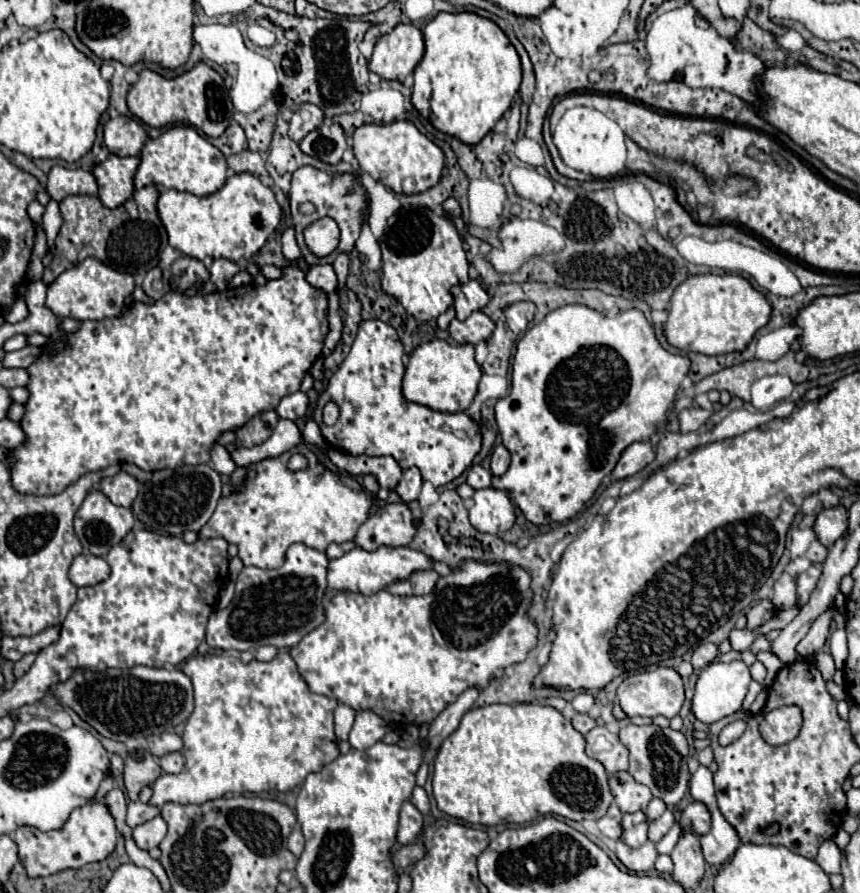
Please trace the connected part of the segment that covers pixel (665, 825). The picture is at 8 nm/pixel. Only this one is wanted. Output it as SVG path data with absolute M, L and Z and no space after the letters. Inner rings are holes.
M666 810L660 818L656 818L648 824L648 838L652 842L660 842L662 836L672 828L672 824L674 824L674 814L670 810Z

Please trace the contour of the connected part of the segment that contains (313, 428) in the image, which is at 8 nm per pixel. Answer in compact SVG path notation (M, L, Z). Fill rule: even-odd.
M314 420L306 422L306 426L302 430L302 438L304 438L306 444L314 444L318 448L326 448L326 442L324 442L324 438L320 434L320 428L318 428L318 424Z

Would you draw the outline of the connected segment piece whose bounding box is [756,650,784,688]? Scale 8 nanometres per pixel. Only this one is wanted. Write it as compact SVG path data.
M770 650L758 652L758 656L756 656L756 658L766 658L764 660L765 667L767 669L767 676L763 685L765 688L769 688L777 676L778 666L780 665L781 668L783 668L784 665L777 656L774 656L774 654L770 652Z

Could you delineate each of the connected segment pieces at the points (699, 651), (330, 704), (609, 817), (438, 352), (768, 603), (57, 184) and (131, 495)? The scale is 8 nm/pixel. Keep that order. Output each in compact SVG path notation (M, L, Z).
M712 642L700 644L700 646L694 650L694 654L692 654L692 666L694 666L694 668L706 668L710 662L714 662L714 658L716 658L718 654L720 654L718 644L712 644Z
M282 650L278 652L276 658L272 658L270 662L258 662L258 660L252 660L250 664L242 664L240 658L234 658L234 656L218 656L218 654L208 654L208 656L194 656L190 660L186 660L180 668L186 676L190 676L192 680L192 686L194 686L194 710L186 722L186 728L184 728L184 734L182 734L182 740L184 740L184 770L180 774L162 774L154 784L152 784L152 798L150 798L150 806L158 806L162 808L166 802L176 802L176 804L204 804L208 800L216 800L216 798L222 798L226 792L236 792L236 794L244 794L244 792L266 792L266 790L278 790L278 792L288 792L296 786L300 786L308 774L314 774L314 772L320 772L326 764L330 764L332 760L338 758L338 738L334 734L334 708L338 706L336 700L330 700L326 696L318 696L314 692L308 690L304 678L300 676L298 672L298 666L296 662L292 660L292 656Z
M612 804L606 812L606 816L602 820L598 820L600 832L612 840L618 840L622 836L622 816L624 816L622 810L616 804Z
M430 340L414 348L408 358L402 392L406 400L428 406L438 412L464 412L478 390L482 370L474 360L472 344L448 344L446 340Z
M760 600L756 602L748 612L746 612L746 618L748 618L748 626L746 628L756 628L756 626L762 626L764 622L768 622L772 616L774 616L776 608L772 604L772 600Z
M54 166L50 170L46 190L50 198L54 198L56 202L64 200L70 194L90 194L90 196L98 194L98 186L92 172L84 172L80 168L70 170L64 166Z
M118 472L112 478L106 478L100 482L102 492L106 492L106 496L110 496L110 500L118 506L124 508L132 508L134 500L138 498L142 482L136 480L134 476L130 476L128 472Z

